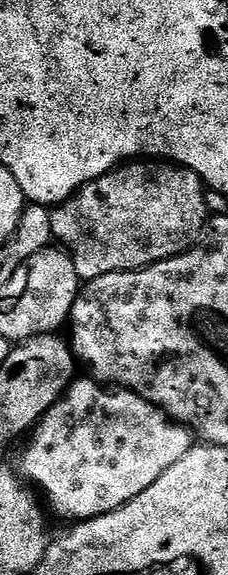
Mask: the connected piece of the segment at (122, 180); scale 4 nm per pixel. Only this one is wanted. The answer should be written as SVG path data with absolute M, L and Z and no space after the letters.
M138 159L90 181L57 206L50 214L54 241L70 256L76 275L83 282L109 273L147 269L152 263L179 257L199 244L198 236L201 233L203 236L208 229L207 190L202 180L184 165L175 165L166 159Z

